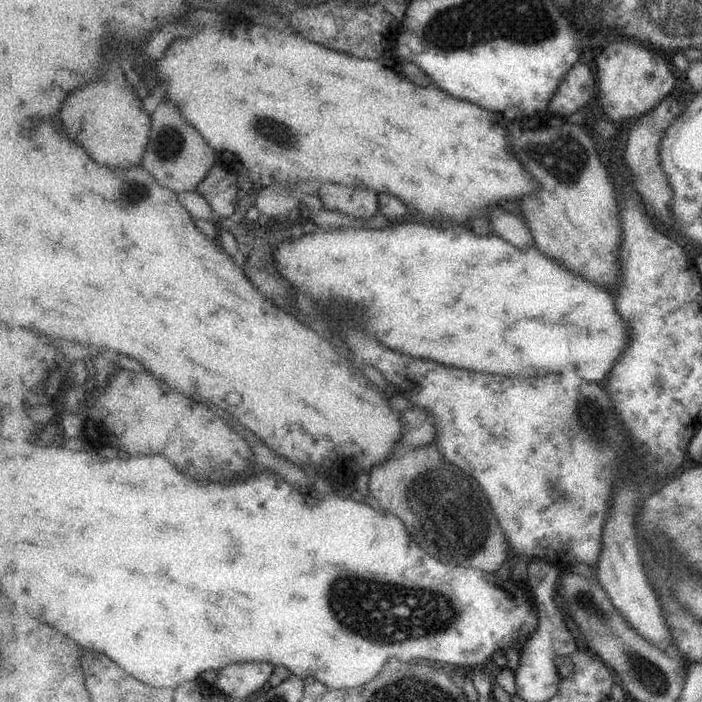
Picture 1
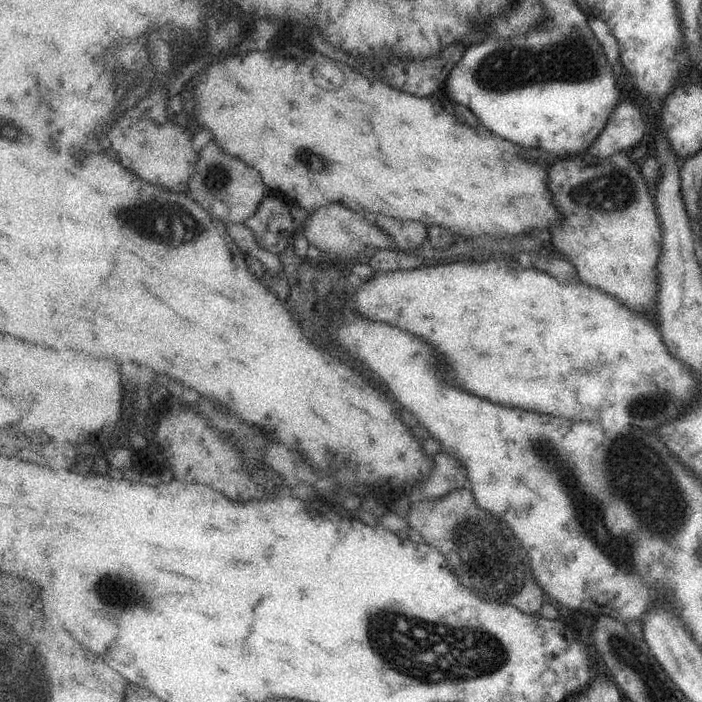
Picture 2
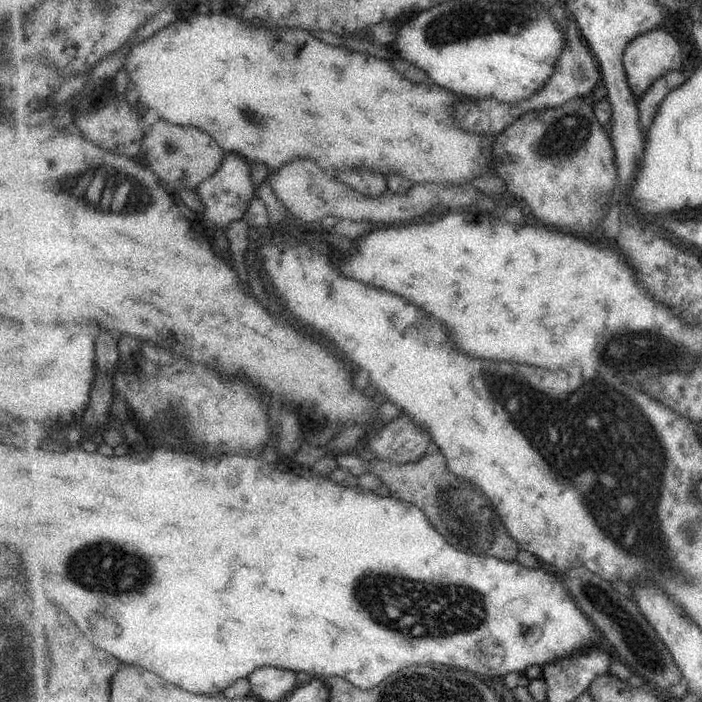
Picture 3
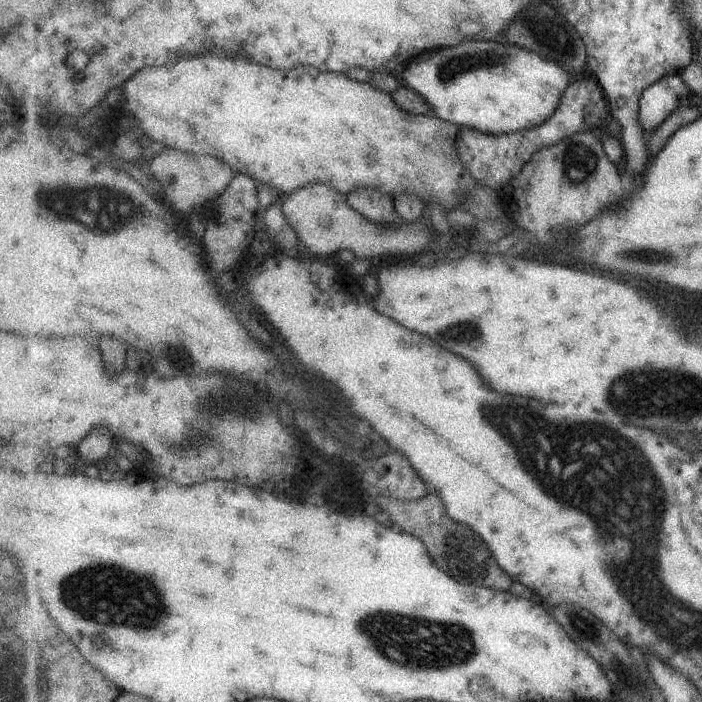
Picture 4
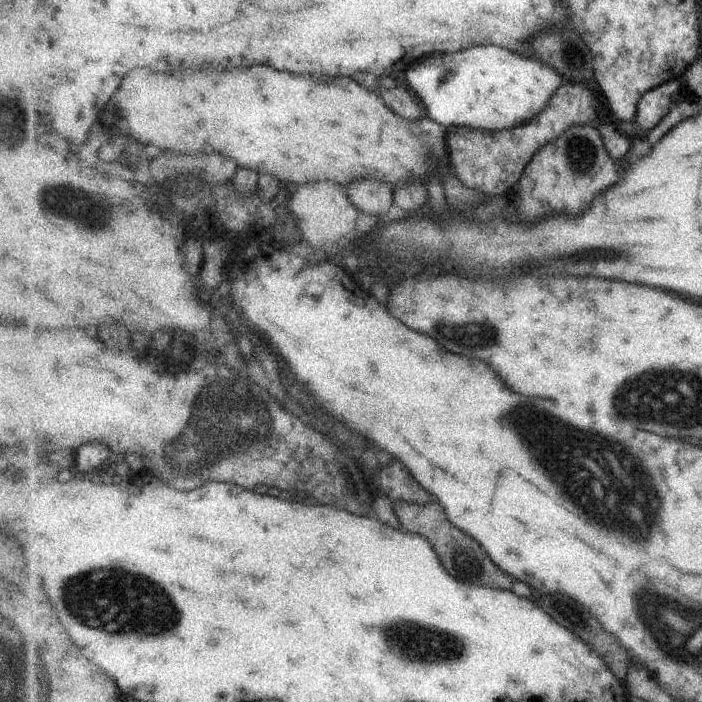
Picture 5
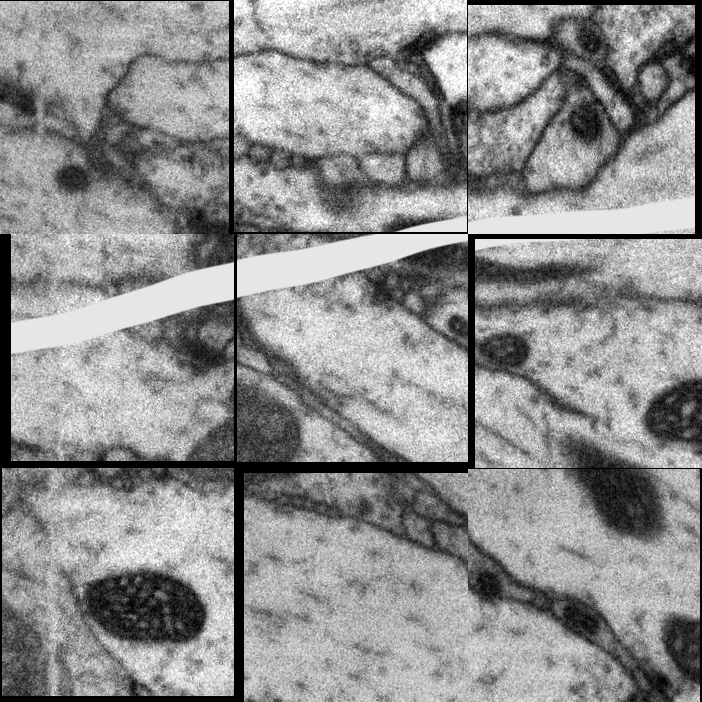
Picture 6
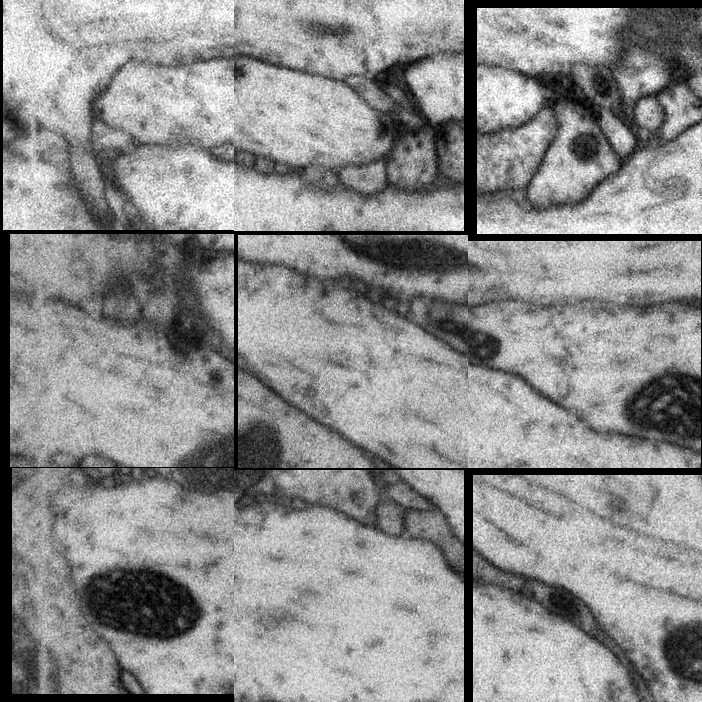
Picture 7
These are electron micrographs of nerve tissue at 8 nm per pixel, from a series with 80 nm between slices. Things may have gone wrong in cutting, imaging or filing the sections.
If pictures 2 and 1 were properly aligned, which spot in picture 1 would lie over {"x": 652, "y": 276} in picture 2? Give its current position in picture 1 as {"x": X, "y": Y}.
{"x": 603, "y": 233}

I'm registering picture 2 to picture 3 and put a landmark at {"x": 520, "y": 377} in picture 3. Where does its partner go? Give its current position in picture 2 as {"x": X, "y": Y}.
{"x": 552, "y": 426}

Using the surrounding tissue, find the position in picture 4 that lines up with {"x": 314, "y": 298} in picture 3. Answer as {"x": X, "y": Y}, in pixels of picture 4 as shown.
{"x": 319, "y": 327}

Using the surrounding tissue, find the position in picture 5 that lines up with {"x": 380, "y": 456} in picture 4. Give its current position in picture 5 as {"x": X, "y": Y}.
{"x": 380, "y": 456}

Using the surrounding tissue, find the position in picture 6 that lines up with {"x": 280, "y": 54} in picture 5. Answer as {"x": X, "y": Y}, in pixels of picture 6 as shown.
{"x": 295, "y": 40}

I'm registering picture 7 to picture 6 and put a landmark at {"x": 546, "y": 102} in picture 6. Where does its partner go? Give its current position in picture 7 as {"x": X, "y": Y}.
{"x": 547, "y": 132}

